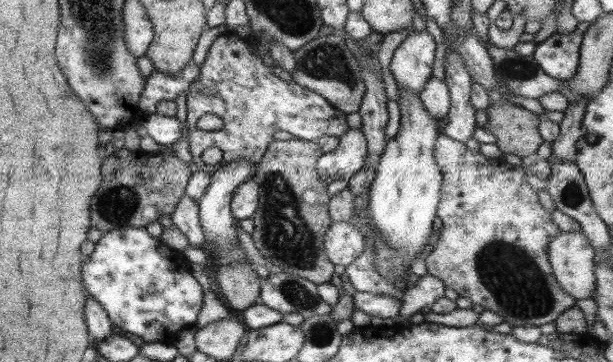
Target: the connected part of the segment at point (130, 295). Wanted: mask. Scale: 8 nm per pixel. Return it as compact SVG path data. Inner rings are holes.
M123 227L101 235L95 243L90 258L83 260L81 280L85 292L105 310L116 330L139 336L144 343L166 343L171 345L175 335L184 328L194 325L203 301L202 289L191 276L189 264L183 258L183 265L177 262L177 251L163 245L159 239L152 238L145 228Z

